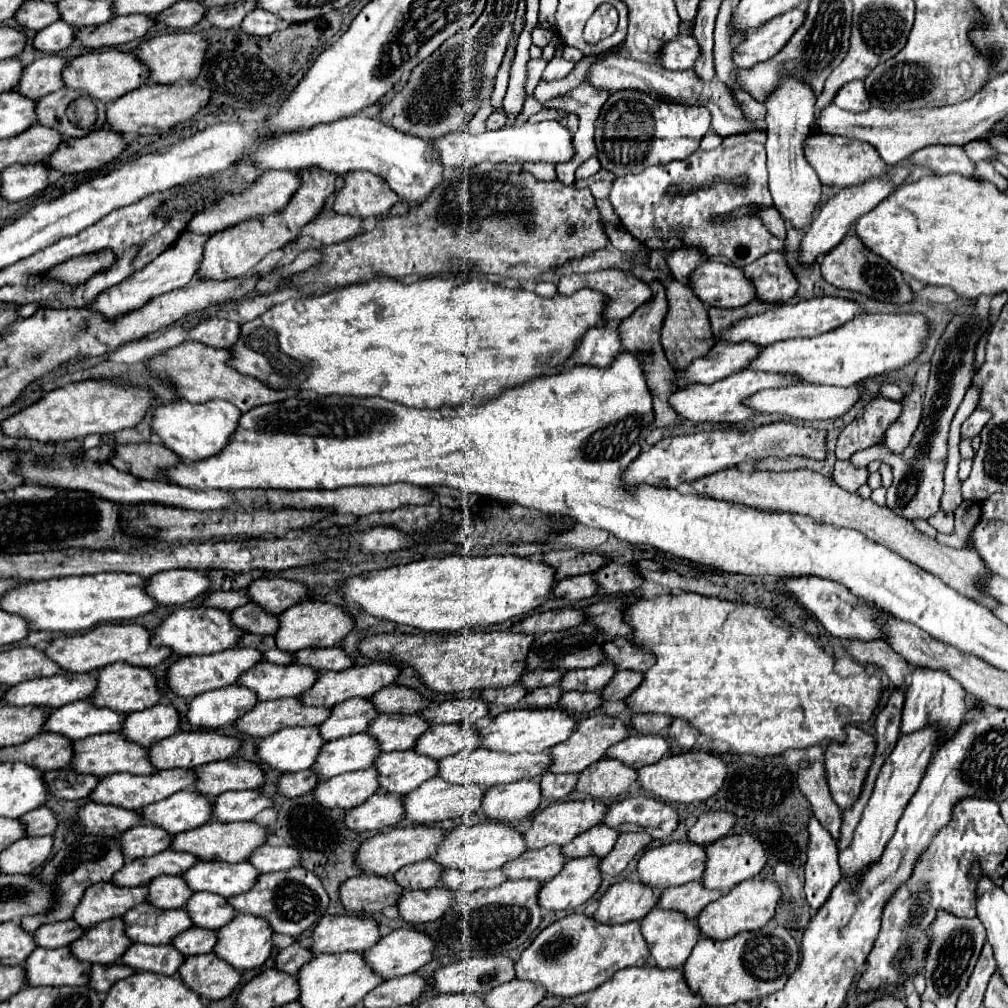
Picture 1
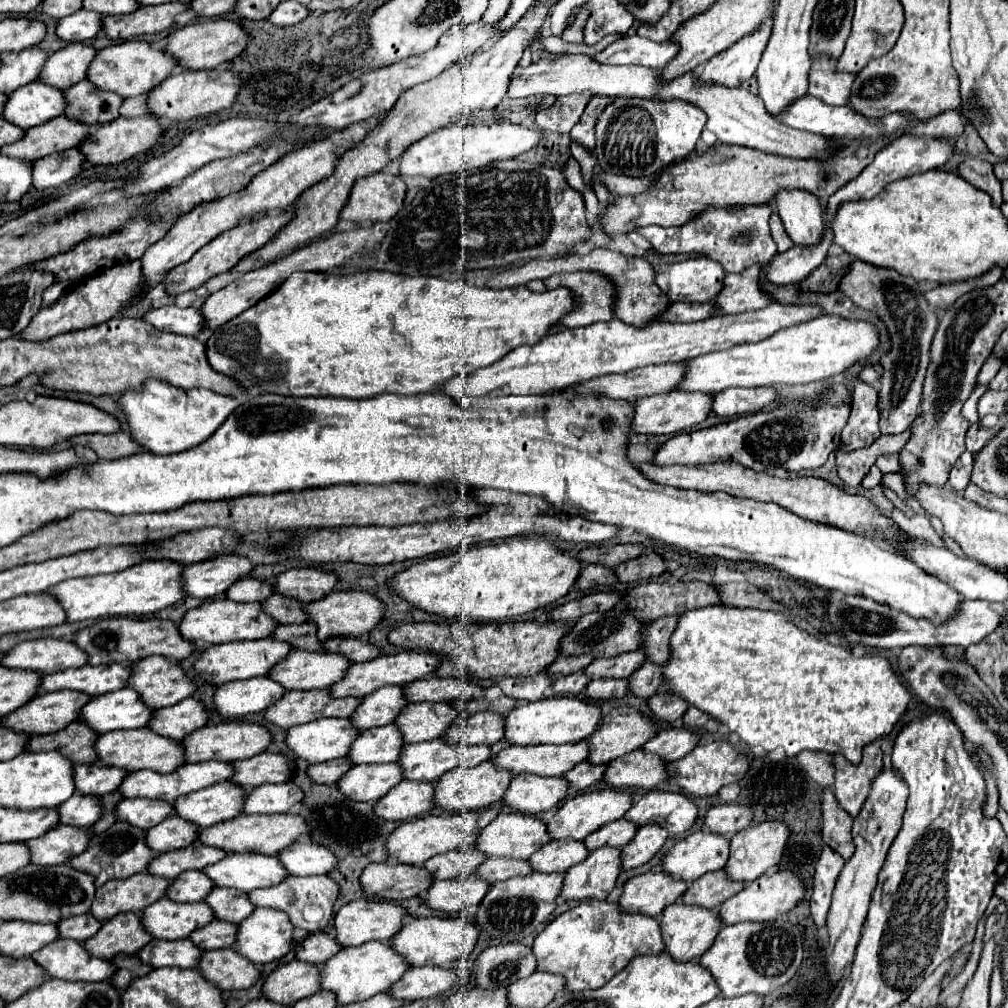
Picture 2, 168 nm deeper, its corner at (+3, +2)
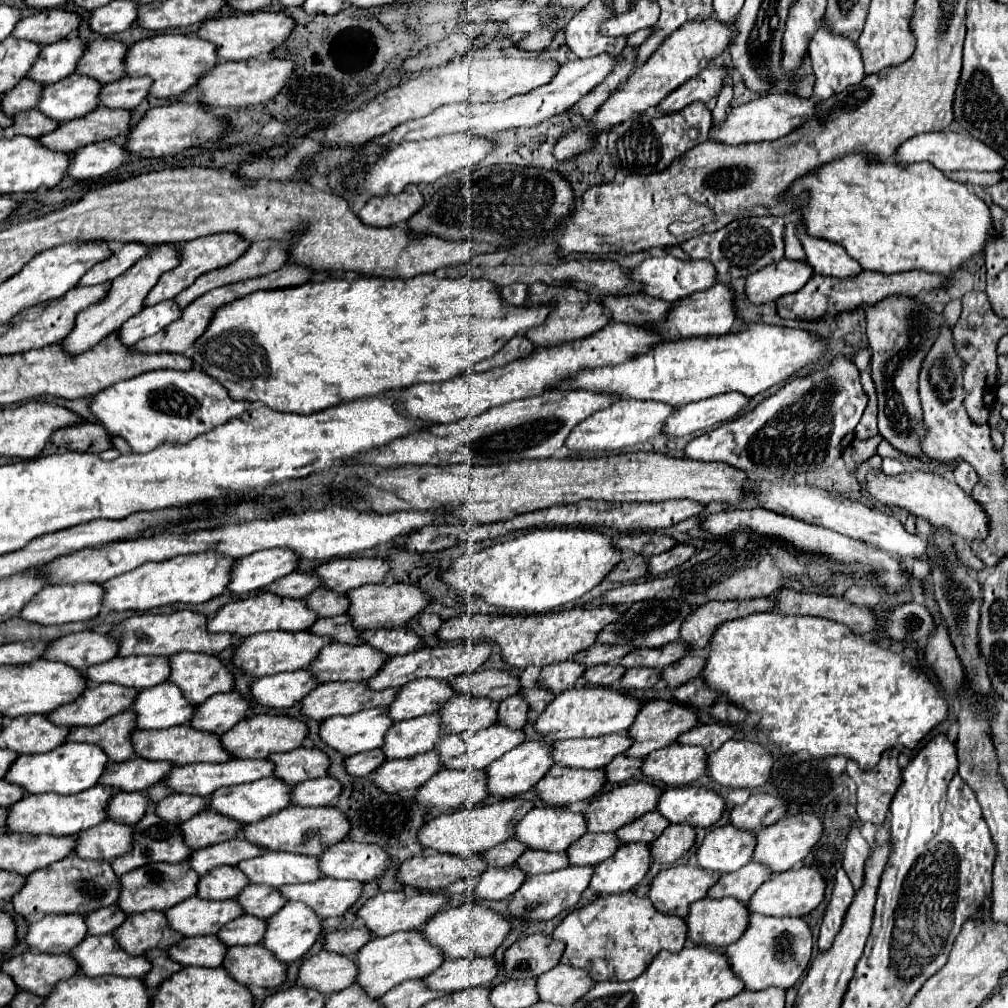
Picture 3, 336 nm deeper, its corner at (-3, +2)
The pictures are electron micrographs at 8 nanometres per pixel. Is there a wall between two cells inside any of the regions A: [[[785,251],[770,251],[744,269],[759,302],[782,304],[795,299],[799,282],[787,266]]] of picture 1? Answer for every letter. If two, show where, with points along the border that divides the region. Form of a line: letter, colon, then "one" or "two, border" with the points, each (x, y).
A: one

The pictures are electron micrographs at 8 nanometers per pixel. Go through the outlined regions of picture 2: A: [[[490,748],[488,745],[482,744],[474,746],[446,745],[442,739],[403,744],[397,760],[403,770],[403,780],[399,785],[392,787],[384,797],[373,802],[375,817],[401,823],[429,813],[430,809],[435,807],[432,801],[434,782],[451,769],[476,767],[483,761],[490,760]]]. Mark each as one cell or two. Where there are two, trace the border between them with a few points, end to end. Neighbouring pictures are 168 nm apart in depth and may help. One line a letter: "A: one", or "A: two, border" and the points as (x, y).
A: two, border (403, 780), (426, 780), (433, 782)

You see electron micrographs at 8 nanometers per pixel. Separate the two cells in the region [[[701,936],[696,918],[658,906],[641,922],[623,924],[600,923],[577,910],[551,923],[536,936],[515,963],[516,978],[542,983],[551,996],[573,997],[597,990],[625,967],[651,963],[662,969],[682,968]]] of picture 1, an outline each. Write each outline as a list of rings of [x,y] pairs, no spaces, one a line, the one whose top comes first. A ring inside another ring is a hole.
[[[654,907],[640,922],[642,935],[650,952],[649,963],[662,969],[682,968],[690,957],[695,944],[703,936],[696,918],[689,918],[679,911]]]
[[[577,910],[543,929],[522,952],[515,969],[517,979],[542,983],[551,996],[573,997],[597,990],[625,967],[649,965],[649,960],[640,922],[604,924]]]

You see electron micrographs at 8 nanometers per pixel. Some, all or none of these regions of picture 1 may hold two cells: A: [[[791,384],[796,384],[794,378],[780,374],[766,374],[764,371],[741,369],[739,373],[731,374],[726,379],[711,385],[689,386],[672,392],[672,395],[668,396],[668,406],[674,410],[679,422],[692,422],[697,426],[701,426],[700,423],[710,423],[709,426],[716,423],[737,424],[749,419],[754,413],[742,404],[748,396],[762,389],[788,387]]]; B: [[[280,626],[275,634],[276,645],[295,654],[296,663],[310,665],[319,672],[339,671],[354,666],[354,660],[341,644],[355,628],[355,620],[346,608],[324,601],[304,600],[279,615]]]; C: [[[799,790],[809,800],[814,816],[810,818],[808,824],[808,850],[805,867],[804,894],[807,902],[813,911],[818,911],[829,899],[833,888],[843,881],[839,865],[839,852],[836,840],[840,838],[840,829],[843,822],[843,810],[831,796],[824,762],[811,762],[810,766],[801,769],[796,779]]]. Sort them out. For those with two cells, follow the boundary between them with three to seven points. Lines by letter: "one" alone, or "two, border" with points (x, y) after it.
A: one
B: two, border (340, 645), (328, 647), (313, 646), (299, 649), (294, 653)
C: two, border (815, 816), (818, 822), (835, 840)

